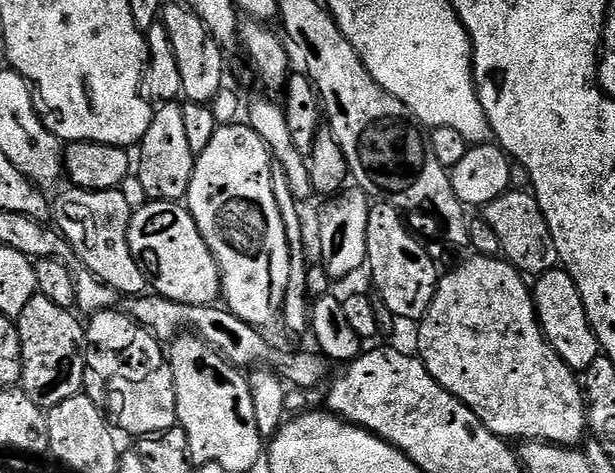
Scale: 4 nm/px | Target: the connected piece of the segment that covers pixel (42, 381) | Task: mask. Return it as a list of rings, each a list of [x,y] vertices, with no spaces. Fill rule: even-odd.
[[[38,294],[17,317],[23,359],[21,387],[39,408],[52,408],[57,402],[65,402],[65,398],[73,398],[84,391],[83,376],[87,373],[85,324],[78,318],[72,309],[56,306],[49,298]]]

